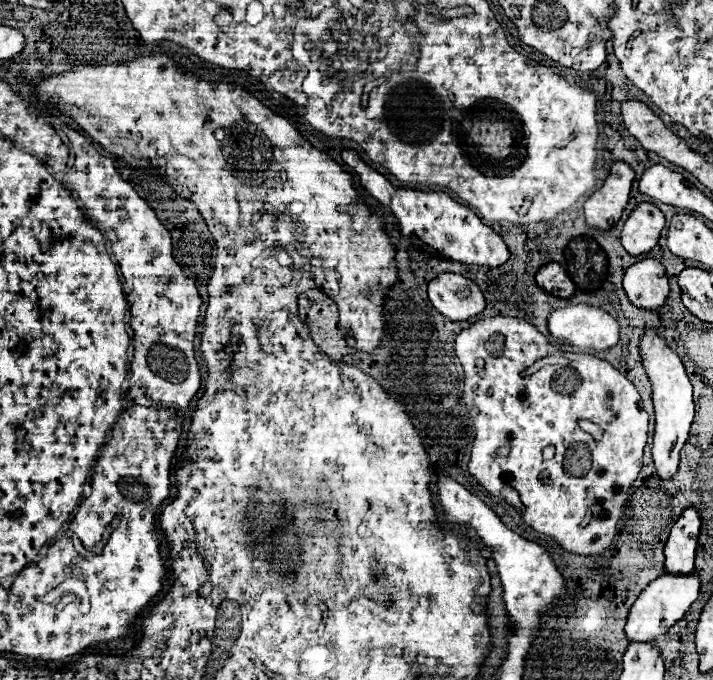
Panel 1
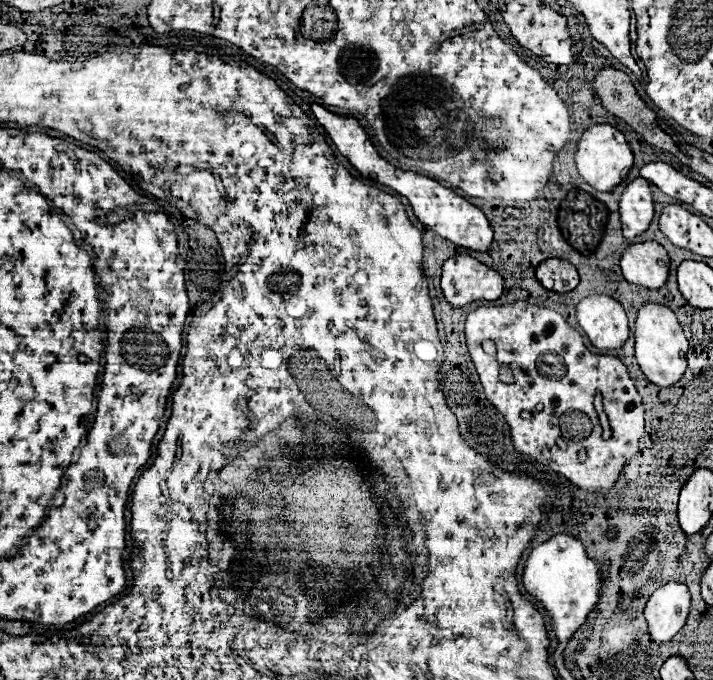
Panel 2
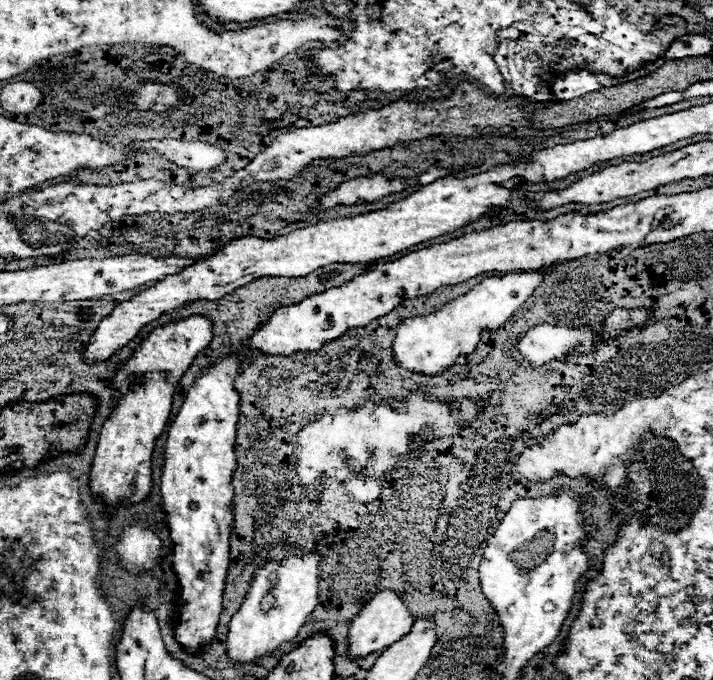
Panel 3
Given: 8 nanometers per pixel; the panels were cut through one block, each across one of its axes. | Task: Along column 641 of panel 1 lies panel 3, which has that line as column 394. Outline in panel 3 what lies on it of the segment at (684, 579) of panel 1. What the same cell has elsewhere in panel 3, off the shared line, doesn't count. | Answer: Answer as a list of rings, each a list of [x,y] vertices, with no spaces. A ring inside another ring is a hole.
[[[378,592],[364,608],[362,612],[350,622],[350,630],[348,630],[348,648],[346,654],[356,660],[356,658],[364,658],[376,650],[386,650],[390,644],[394,644],[396,640],[400,640],[404,634],[408,634],[412,630],[414,618],[410,616],[410,612],[406,610],[406,606],[402,604],[402,600],[394,594],[394,592]]]

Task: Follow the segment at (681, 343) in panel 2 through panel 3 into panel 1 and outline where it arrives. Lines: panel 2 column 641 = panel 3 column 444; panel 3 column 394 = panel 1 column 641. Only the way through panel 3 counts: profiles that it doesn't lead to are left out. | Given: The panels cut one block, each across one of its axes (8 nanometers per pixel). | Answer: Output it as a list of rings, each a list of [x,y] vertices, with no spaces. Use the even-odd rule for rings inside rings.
[[[646,328],[642,338],[640,338],[640,356],[642,356],[642,366],[652,382],[654,394],[654,412],[656,412],[656,426],[654,426],[654,446],[652,446],[652,456],[654,464],[658,470],[658,476],[662,480],[670,480],[678,472],[678,462],[680,462],[680,450],[686,444],[688,430],[694,418],[694,400],[692,400],[692,384],[688,380],[686,368],[678,354],[670,350],[670,346],[656,334],[654,328]]]

